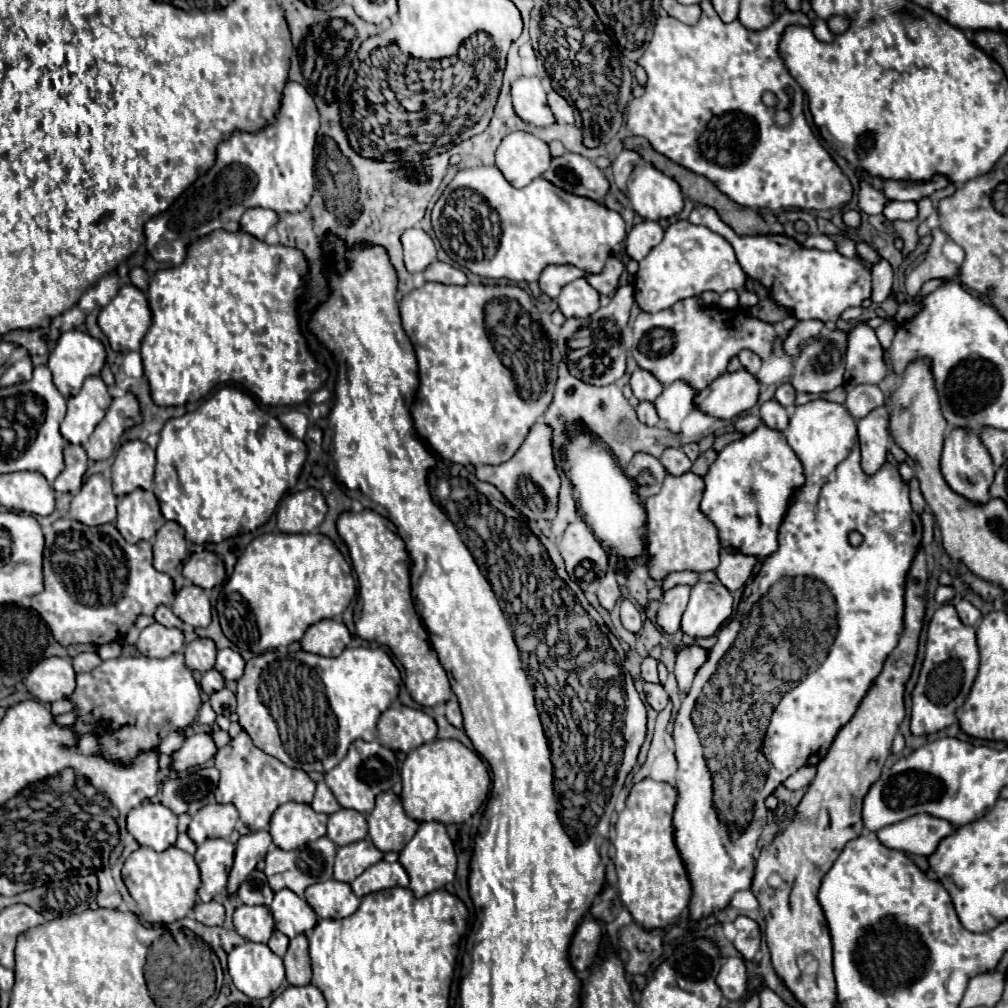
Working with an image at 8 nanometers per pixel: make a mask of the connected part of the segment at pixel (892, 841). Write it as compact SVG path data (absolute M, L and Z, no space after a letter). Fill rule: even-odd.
M916 814L878 830L876 836L890 850L930 856L936 852L940 842L954 832L956 826L952 826L946 820L938 820L926 814Z

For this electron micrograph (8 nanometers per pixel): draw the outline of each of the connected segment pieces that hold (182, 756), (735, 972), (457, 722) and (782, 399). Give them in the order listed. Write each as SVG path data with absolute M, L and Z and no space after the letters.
M206 732L192 734L186 738L182 748L172 754L172 768L176 772L184 772L192 766L208 762L210 758L214 758L214 754L216 754L216 746L214 746L210 734L206 734Z
M740 956L726 958L716 976L716 984L728 1000L740 1000L746 994L746 962Z
M452 696L452 698L444 704L444 708L446 708L446 718L448 718L448 722L454 724L454 726L458 726L458 728L462 728L462 714L460 714L456 696Z
M780 384L780 386L778 386L778 390L776 390L776 400L778 400L784 408L792 410L794 398L796 398L796 392L794 392L792 384Z

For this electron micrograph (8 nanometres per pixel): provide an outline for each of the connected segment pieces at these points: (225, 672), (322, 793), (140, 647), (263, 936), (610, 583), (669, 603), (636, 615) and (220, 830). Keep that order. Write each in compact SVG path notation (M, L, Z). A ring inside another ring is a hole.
M224 648L224 650L218 650L218 658L216 658L214 668L226 680L238 680L244 674L244 658L238 652Z
M324 782L316 784L316 794L314 794L314 800L312 800L310 806L316 812L322 812L322 814L334 814L334 812L340 810L338 800L334 798L334 794L330 792L330 788Z
M158 622L140 632L136 650L148 658L168 658L184 648L184 632L178 628L166 628Z
M238 906L234 912L234 926L240 936L252 942L268 942L274 932L274 918L268 906Z
M608 572L608 574L600 580L600 586L598 586L598 592L596 592L596 596L598 596L602 608L612 610L614 604L616 604L616 600L620 598L620 594L622 594L622 592L620 592L620 586L618 586L614 574Z
M676 586L664 594L656 614L656 624L666 634L676 634L680 630L680 618L686 610L688 594L690 594L690 586Z
M624 600L622 606L620 606L620 620L624 624L624 628L632 634L638 634L644 626L642 618L640 618L640 612L636 610L636 606L630 602L630 600Z
M208 804L198 810L188 826L190 840L198 846L208 838L228 838L238 820L238 812L232 804Z

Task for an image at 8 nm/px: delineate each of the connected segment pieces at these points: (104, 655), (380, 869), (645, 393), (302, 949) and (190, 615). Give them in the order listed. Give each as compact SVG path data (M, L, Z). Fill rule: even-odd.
M110 642L110 644L104 644L98 648L98 656L102 660L112 660L112 658L118 658L122 656L122 644L118 642Z
M378 862L374 866L370 866L364 874L360 874L350 886L354 890L354 894L358 898L378 892L378 890L386 890L386 888L394 888L394 886L408 886L408 874L406 870L400 866L400 862L388 864L388 862Z
M636 370L630 378L630 386L640 402L654 402L662 394L662 384L646 370Z
M304 934L290 940L288 952L284 956L284 966L286 966L286 980L292 986L310 984L312 970L310 970L310 956L308 956L308 940Z
M188 584L184 586L172 604L172 612L186 624L194 628L204 628L210 624L210 600L202 588Z

